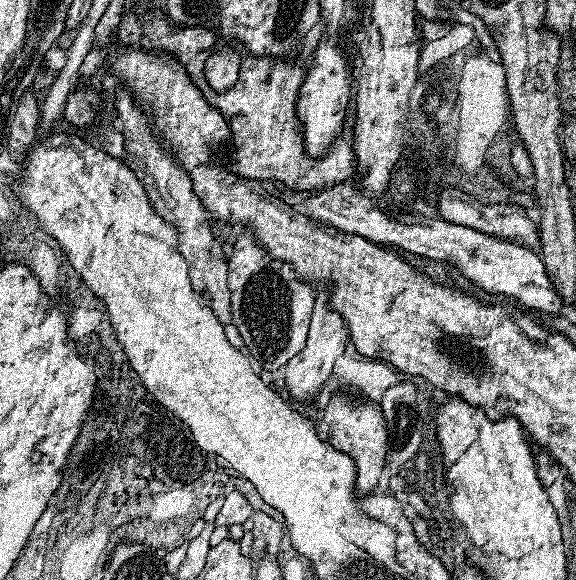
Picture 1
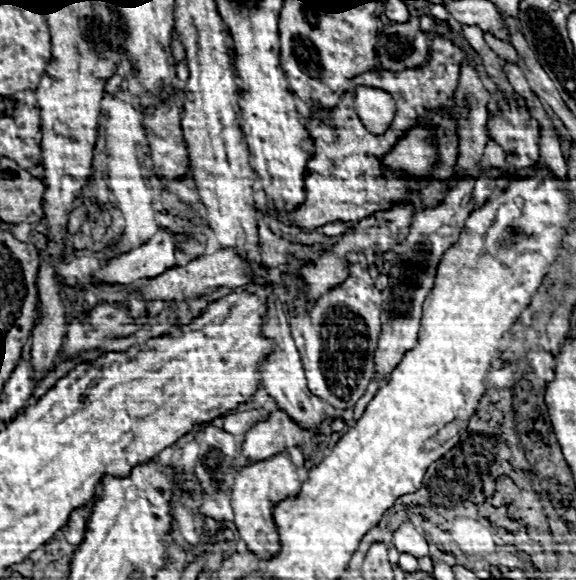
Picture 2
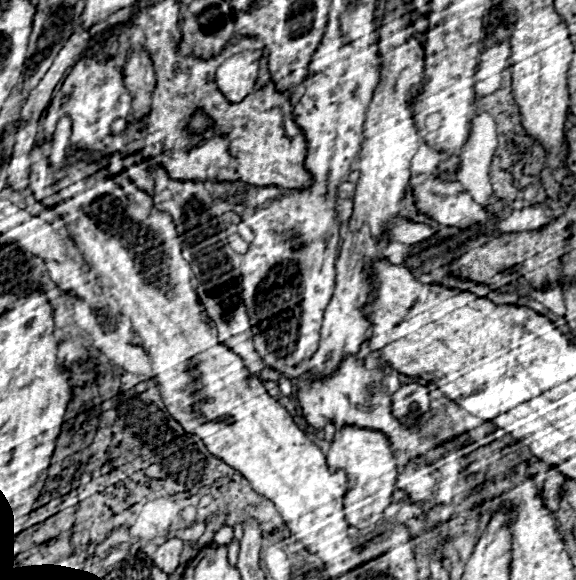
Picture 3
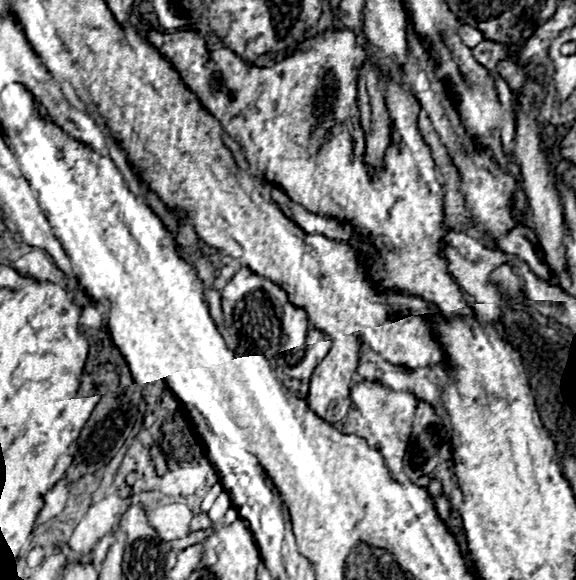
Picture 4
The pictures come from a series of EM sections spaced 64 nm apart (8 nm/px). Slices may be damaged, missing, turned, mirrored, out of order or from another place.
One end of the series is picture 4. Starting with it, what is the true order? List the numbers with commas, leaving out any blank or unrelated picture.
4, 1, 2, 3

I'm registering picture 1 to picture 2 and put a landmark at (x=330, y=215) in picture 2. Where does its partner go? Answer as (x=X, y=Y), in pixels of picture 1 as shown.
(x=275, y=172)

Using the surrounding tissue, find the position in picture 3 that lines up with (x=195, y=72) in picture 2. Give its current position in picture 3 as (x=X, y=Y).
(x=412, y=31)

